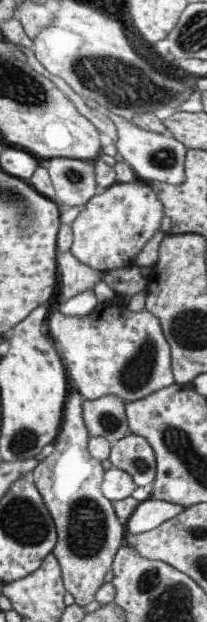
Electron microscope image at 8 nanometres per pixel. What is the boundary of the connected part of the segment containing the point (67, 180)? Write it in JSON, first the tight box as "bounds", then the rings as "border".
{"bounds":[47,158,97,208],"border":[[[54,158],[47,162],[47,173],[57,204],[61,208],[81,207],[97,194],[91,161]]]}

